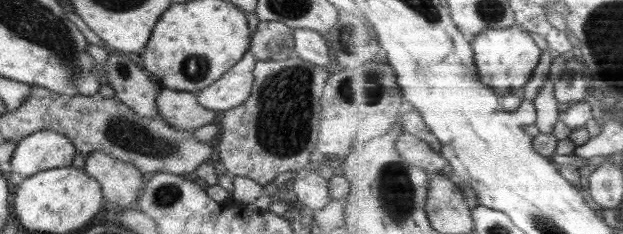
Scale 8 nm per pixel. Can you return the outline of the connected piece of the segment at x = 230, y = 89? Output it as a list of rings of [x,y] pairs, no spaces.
[[[248,50],[246,54],[232,67],[229,68],[216,82],[199,91],[197,101],[208,110],[220,111],[230,110],[240,106],[253,91],[254,77],[253,70],[255,67],[255,56]]]

